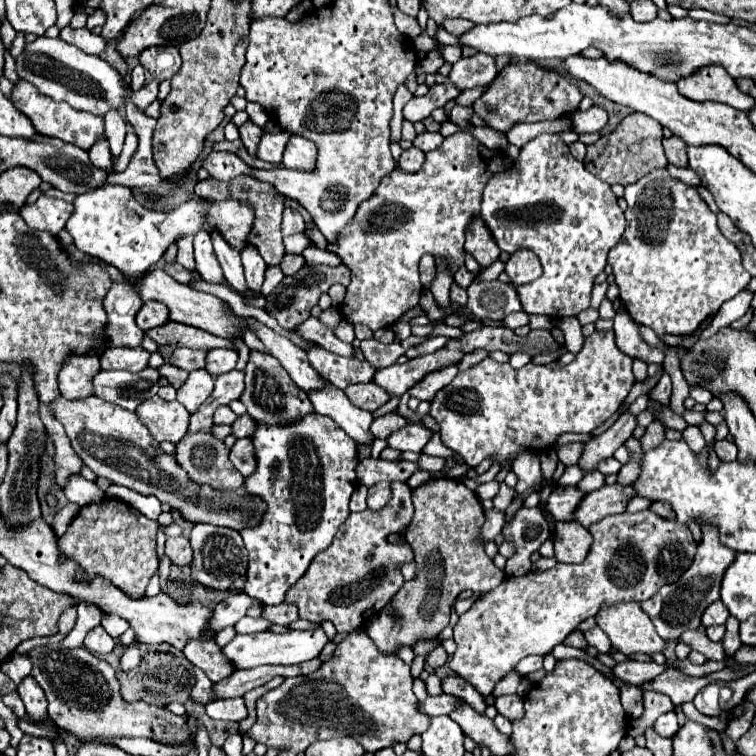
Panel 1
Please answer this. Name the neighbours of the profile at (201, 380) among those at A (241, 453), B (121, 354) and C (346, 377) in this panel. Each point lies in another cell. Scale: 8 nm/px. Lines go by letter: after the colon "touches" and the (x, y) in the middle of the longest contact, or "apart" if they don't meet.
A: apart
B: apart
C: apart

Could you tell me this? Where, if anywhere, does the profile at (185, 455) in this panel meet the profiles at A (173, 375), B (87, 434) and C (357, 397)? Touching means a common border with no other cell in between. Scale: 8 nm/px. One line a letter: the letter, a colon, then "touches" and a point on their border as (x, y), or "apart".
A: apart
B: touches (204, 485)
C: apart

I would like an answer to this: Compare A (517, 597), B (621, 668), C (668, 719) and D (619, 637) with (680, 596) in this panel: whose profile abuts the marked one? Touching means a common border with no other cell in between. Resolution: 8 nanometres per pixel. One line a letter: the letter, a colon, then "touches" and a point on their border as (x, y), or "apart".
A: touches (678, 579)
B: apart
C: apart
D: touches (652, 623)

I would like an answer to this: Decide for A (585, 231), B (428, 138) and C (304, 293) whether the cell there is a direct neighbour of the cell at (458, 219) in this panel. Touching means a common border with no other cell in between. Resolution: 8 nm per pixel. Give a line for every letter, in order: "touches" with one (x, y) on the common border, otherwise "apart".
A: touches (487, 185)
B: touches (436, 148)
C: touches (350, 273)

